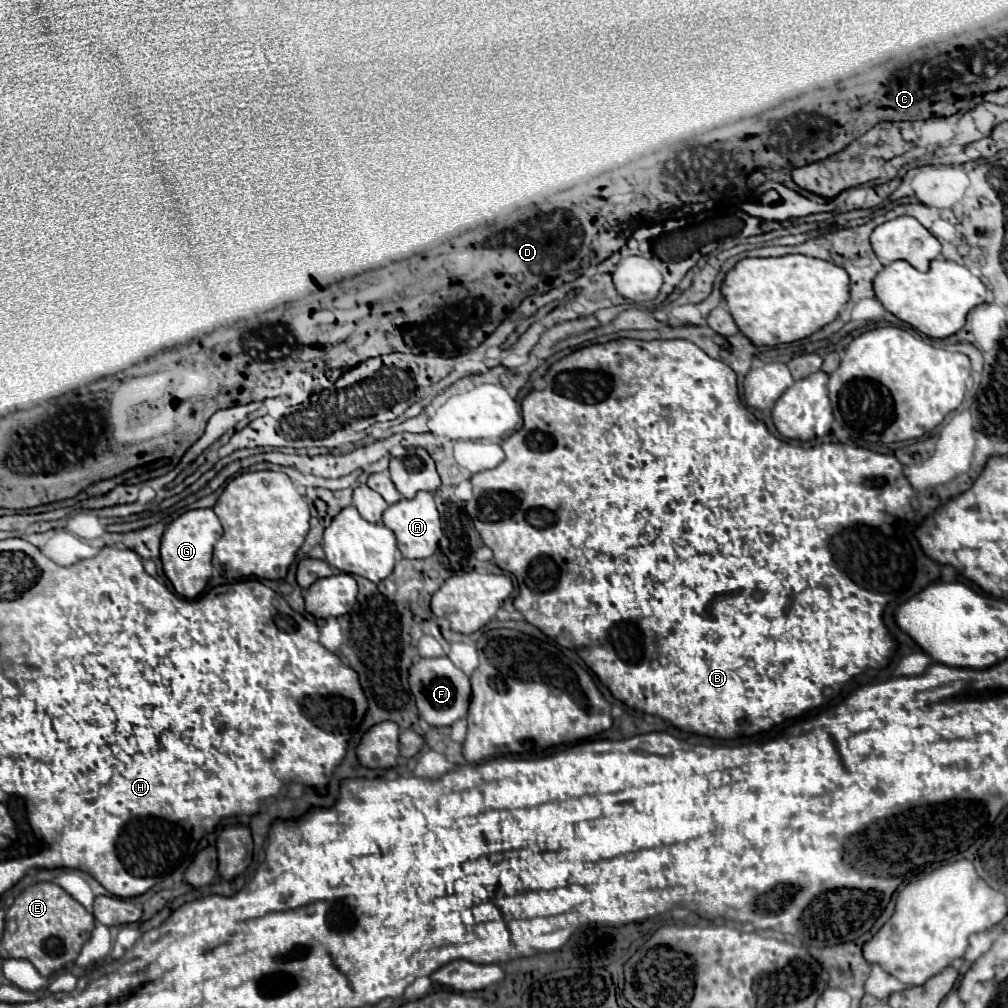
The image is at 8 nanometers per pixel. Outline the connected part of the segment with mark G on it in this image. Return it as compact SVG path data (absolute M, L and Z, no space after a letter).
M211 508L189 510L167 526L161 538L161 564L165 576L169 578L179 596L197 598L205 590L207 580L211 578L211 550L221 534L221 522Z

